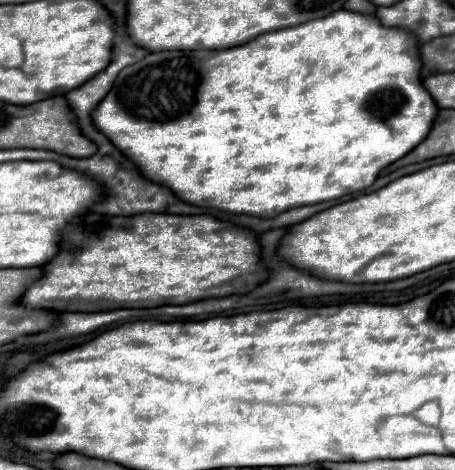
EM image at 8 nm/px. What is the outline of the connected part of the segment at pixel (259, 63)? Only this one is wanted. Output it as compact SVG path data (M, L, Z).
M337 10L325 18L261 34L255 40L229 50L175 50L147 54L137 64L121 70L121 76L117 76L117 84L113 84L113 88L109 90L109 96L105 96L97 110L93 110L93 124L97 124L97 130L105 132L105 136L113 140L115 148L121 148L121 152L125 152L125 158L135 164L143 178L167 186L179 200L201 208L217 208L229 214L273 218L295 206L335 200L345 194L369 188L385 166L403 158L421 140L425 140L437 116L437 106L429 92L423 88L419 80L419 70L419 46L409 32L401 32L399 28L385 28L375 16Z

